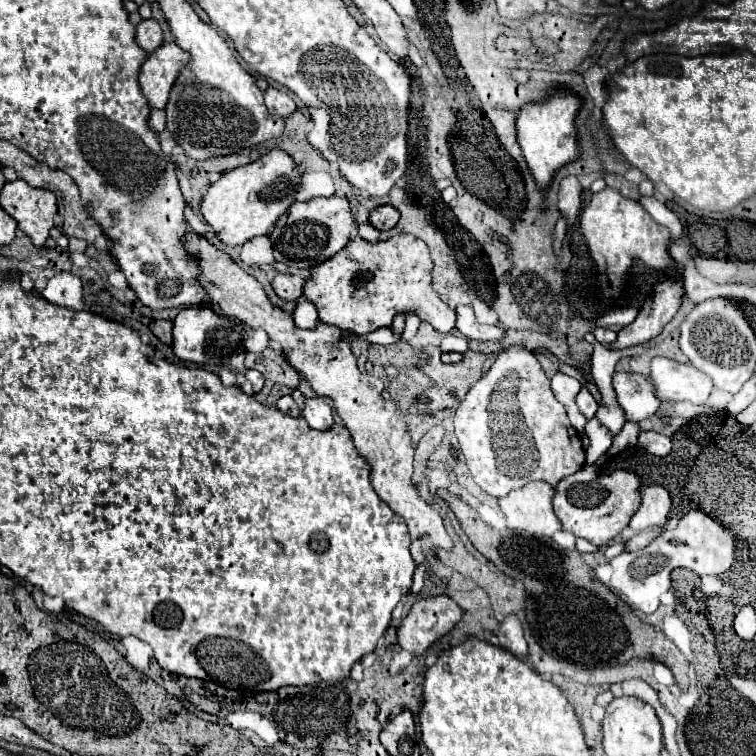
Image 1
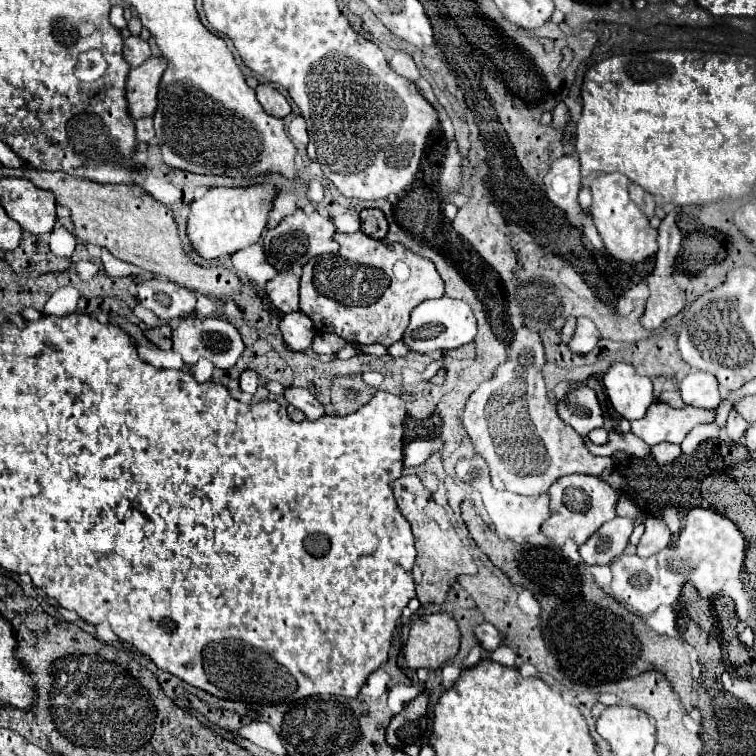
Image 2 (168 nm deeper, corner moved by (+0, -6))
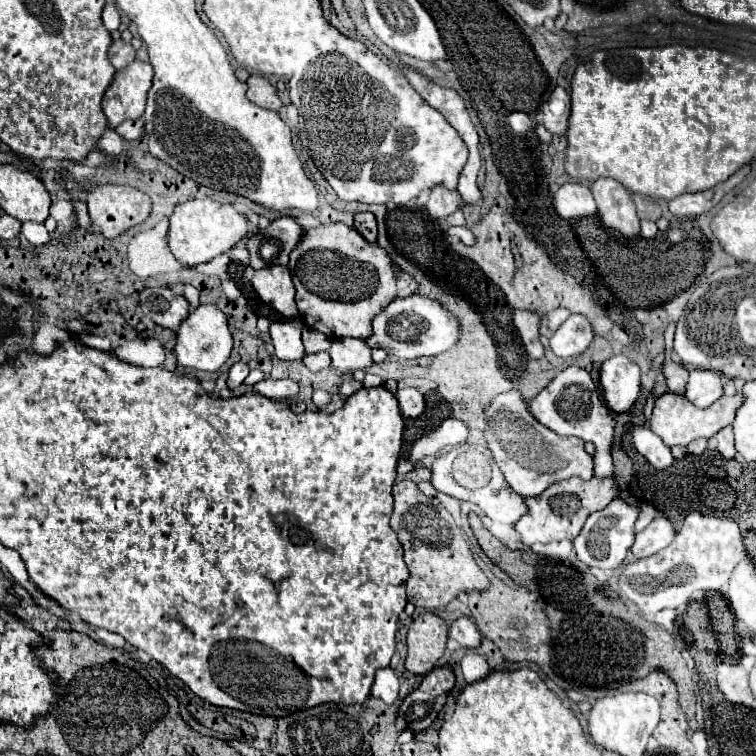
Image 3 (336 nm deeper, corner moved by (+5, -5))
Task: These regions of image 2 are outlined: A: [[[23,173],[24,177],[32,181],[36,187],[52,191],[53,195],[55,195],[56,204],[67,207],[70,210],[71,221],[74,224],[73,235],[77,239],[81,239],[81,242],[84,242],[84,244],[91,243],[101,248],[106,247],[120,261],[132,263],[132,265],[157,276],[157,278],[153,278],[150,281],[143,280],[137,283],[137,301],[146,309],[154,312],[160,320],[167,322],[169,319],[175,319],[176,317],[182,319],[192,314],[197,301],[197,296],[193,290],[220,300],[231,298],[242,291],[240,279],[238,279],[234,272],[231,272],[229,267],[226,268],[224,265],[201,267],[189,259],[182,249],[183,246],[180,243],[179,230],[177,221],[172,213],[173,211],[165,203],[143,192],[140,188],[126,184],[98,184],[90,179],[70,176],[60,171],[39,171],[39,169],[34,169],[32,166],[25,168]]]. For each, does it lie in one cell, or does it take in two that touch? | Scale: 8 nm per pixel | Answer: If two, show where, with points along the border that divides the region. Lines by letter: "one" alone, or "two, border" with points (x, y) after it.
A: two, border (157, 278), (169, 279), (192, 290)

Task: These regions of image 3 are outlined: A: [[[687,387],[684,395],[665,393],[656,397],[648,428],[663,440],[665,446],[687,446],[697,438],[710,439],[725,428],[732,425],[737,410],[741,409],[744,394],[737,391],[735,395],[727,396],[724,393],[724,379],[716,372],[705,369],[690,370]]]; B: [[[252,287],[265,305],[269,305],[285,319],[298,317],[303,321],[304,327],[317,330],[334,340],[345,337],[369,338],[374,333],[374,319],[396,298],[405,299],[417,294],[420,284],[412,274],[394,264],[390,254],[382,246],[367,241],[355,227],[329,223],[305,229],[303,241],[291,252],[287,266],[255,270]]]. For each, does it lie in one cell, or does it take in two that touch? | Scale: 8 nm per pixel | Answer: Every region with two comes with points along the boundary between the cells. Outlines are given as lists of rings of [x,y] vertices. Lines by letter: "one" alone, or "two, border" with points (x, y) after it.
A: two, border (684, 394), (689, 401), (702, 408), (708, 406), (722, 395)
B: two, border (287, 265), (295, 291), (294, 300), (298, 316)

